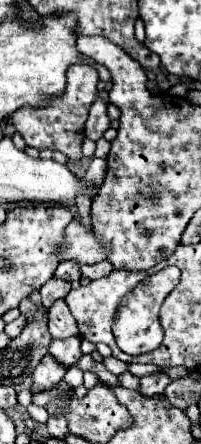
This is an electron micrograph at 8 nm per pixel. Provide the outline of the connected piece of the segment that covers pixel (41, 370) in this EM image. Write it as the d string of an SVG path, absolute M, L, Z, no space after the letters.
M44 356L42 362L34 368L32 372L32 384L30 384L30 392L36 394L36 392L46 392L50 390L52 386L56 386L66 374L66 366L58 364L52 356Z

